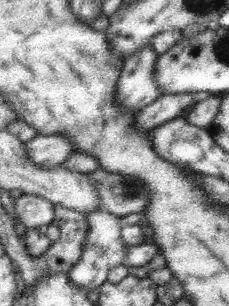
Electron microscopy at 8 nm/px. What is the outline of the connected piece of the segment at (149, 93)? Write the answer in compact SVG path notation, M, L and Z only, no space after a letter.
M147 44L124 61L115 93L117 106L139 111L162 96L159 84L156 83L155 70L159 56Z

